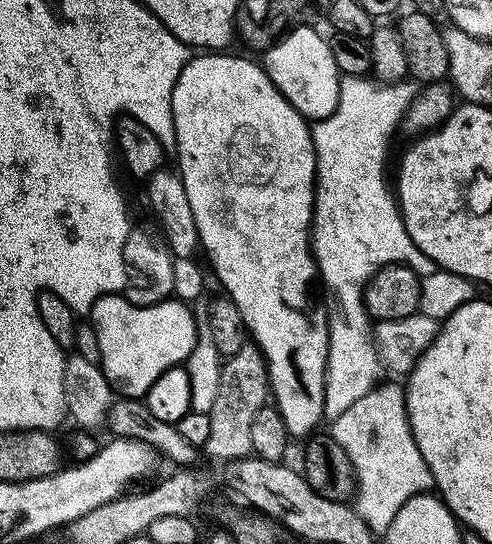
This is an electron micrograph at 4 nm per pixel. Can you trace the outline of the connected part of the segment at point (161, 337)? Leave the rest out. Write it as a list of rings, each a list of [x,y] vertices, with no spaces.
[[[108,293],[97,299],[90,310],[101,352],[99,366],[113,390],[124,399],[143,399],[158,375],[187,362],[196,342],[196,320],[185,302],[165,299],[147,304],[135,305],[124,295]]]

